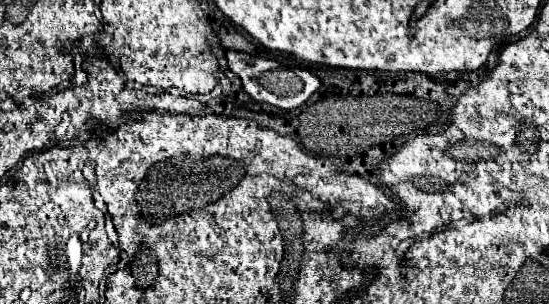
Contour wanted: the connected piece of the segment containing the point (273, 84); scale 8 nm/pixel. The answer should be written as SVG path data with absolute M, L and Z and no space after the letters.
M226 51L226 61L228 61L228 69L242 79L244 91L254 101L262 101L262 103L274 105L278 109L296 109L304 101L308 101L308 97L314 91L320 89L320 79L316 75L312 75L310 71L306 71L306 69L292 71L274 59L264 59L264 57L248 55L248 53L240 53L240 51Z

